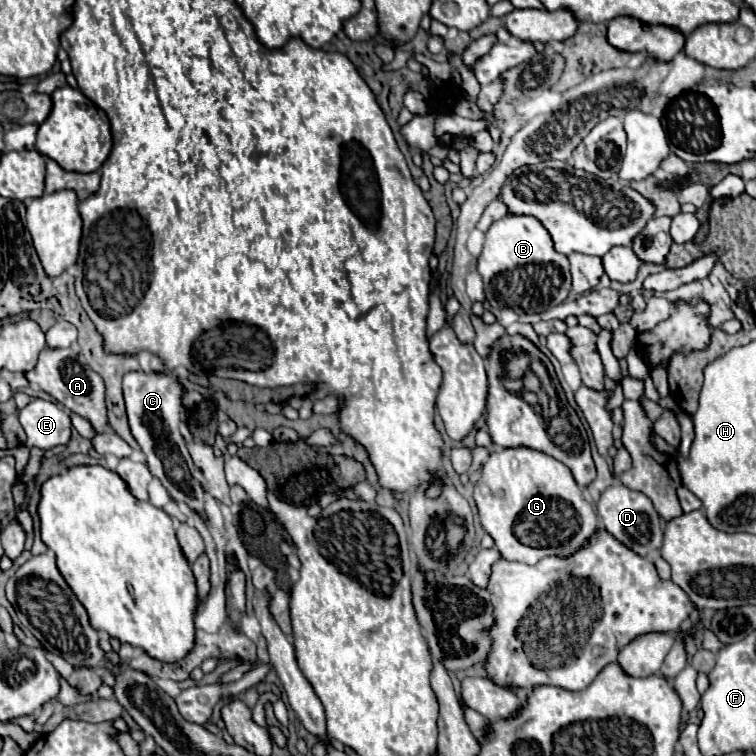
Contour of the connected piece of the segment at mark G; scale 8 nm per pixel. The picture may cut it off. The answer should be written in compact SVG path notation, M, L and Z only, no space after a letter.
M528 447L494 451L476 483L474 499L482 527L508 561L536 565L546 555L572 555L598 531L596 511L582 499L570 469Z

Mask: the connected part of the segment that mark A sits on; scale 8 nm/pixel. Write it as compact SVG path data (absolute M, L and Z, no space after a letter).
M72 347L68 349L44 349L38 357L36 367L26 373L26 379L30 381L30 385L38 385L42 391L46 391L48 395L52 395L58 403L62 403L64 407L68 407L70 411L78 413L80 417L88 419L90 425L94 427L94 437L92 437L92 447L100 453L100 455L116 455L116 457L130 457L132 449L130 445L120 439L114 431L110 431L108 425L108 407L106 407L106 387L104 387L104 379L92 371L86 363L82 365L80 361L80 353Z

